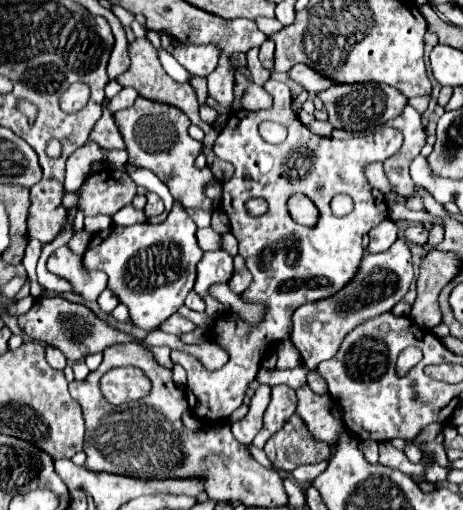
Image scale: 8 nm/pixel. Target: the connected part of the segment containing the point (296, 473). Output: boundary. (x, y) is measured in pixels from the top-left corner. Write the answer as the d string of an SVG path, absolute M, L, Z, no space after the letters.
M329 459L319 462L319 464L305 464L293 470L293 480L299 484L313 484L313 480L327 468Z

